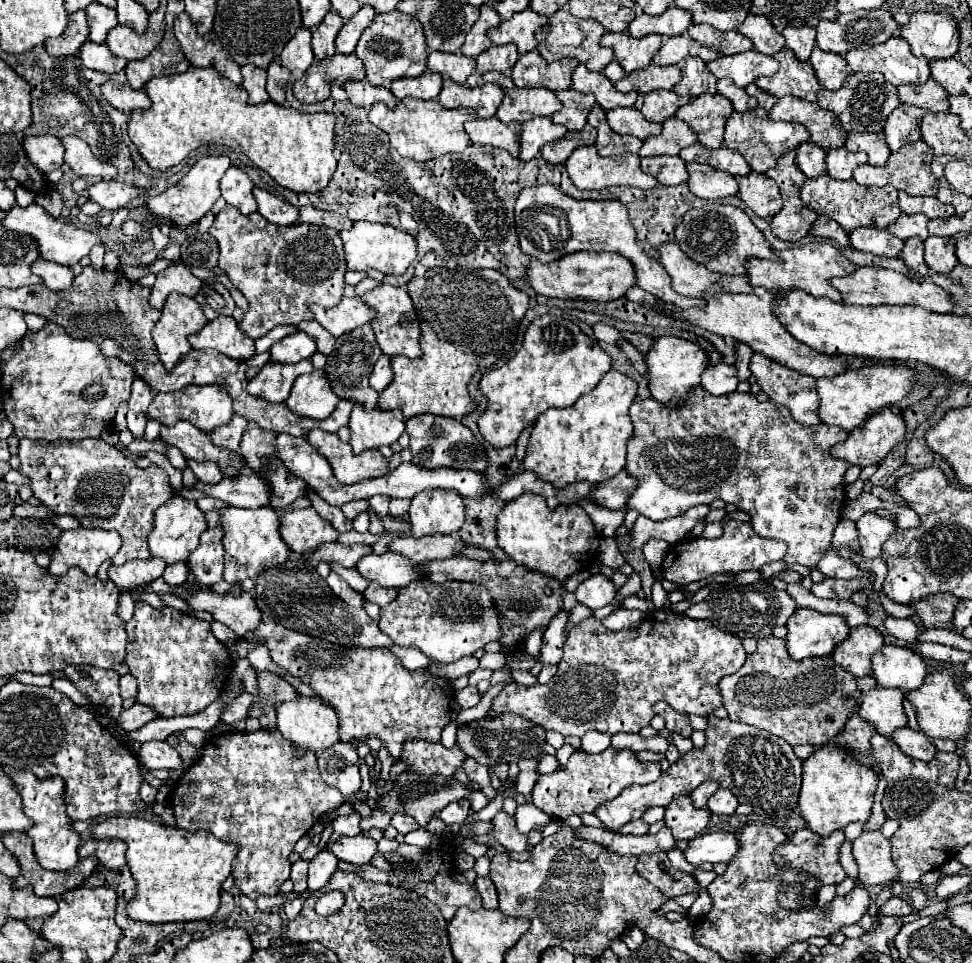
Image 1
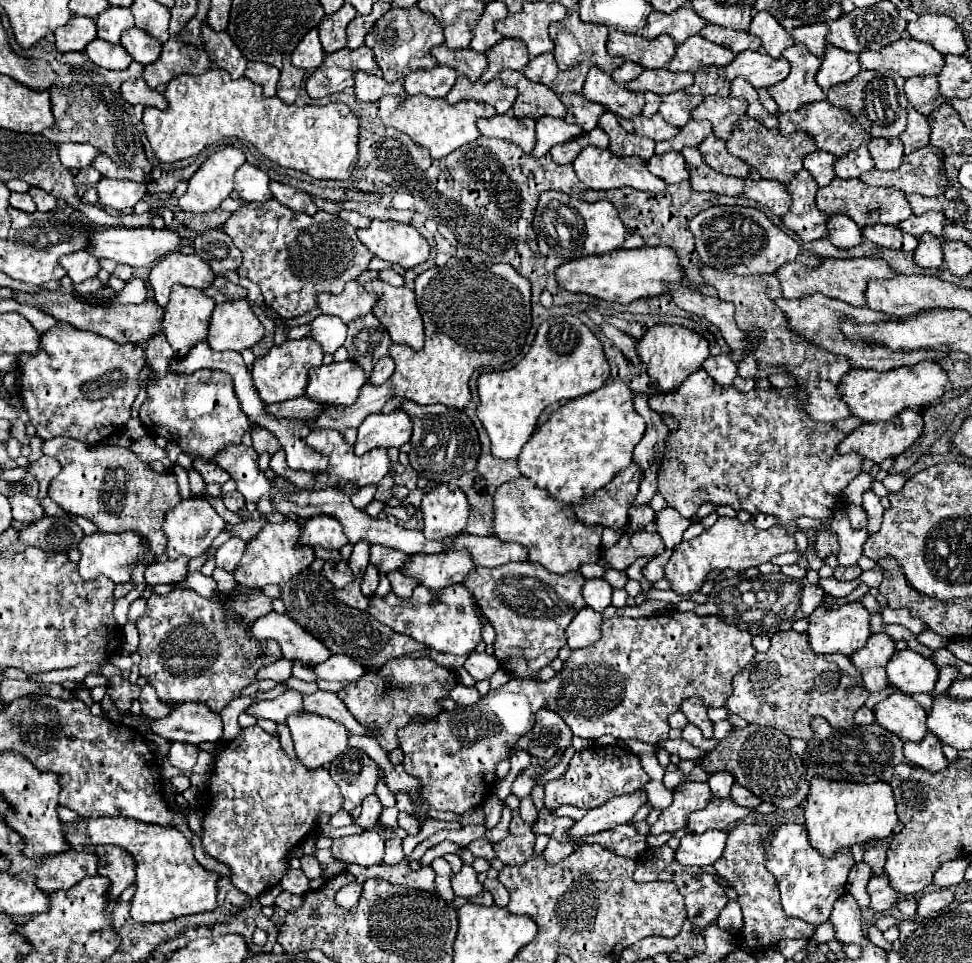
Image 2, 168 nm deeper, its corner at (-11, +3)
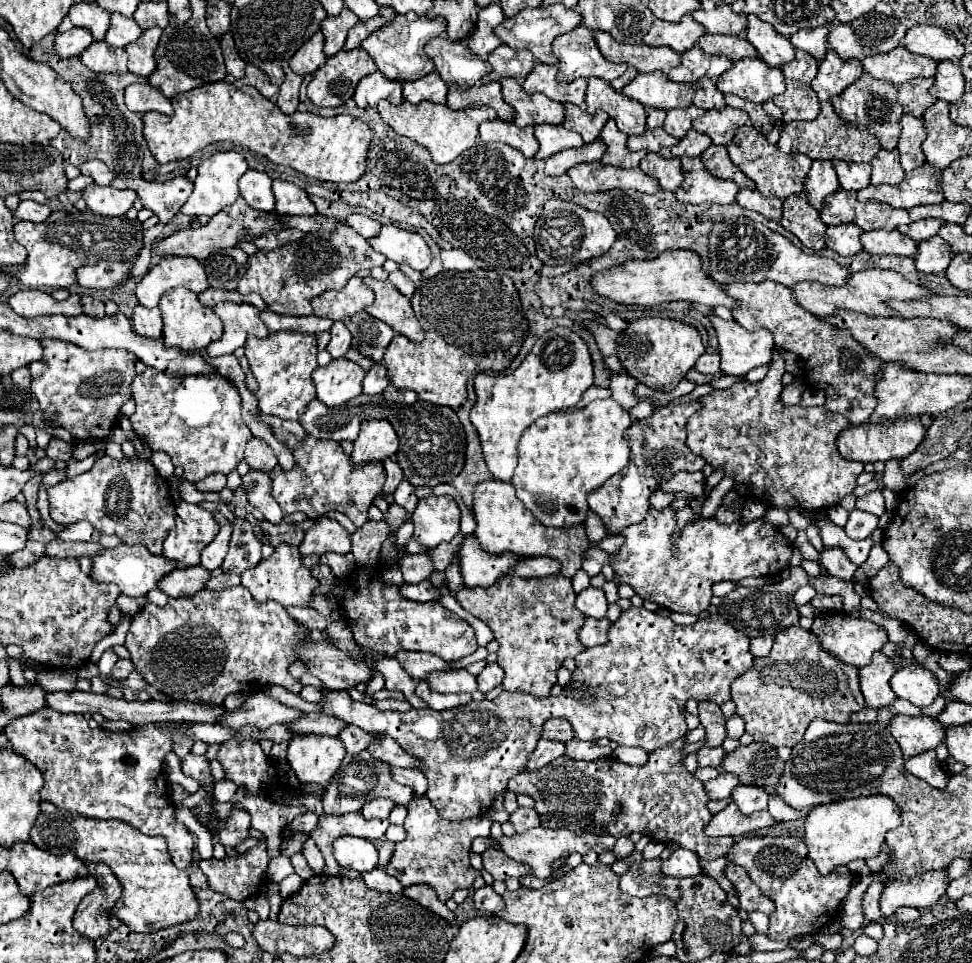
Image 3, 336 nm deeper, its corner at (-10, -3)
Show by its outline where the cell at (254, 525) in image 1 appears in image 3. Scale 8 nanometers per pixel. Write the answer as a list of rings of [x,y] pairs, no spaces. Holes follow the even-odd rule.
[[[280,543],[268,559],[262,559],[262,563],[258,563],[258,567],[242,573],[242,585],[252,593],[256,601],[274,599],[282,607],[288,607],[288,605],[306,607],[310,603],[312,591],[318,587],[318,581],[312,577],[310,569],[302,565],[300,551],[294,545]]]

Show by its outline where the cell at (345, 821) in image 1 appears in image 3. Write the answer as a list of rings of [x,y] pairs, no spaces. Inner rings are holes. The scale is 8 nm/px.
[[[374,799],[374,801],[364,803],[362,815],[364,815],[364,819],[388,819],[392,807],[394,807],[394,803],[390,799]]]

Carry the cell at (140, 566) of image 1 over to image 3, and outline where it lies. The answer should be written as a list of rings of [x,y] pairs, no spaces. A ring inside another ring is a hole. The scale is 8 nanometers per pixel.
[[[202,565],[174,569],[170,575],[166,575],[166,579],[162,579],[158,589],[170,597],[190,597],[206,587],[208,577],[210,571],[206,571]]]

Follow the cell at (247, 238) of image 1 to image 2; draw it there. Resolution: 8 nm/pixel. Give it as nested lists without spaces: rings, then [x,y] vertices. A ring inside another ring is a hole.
[[[275,199],[241,207],[223,225],[223,231],[243,253],[237,275],[255,281],[267,305],[285,319],[315,309],[319,293],[341,293],[345,283],[357,279],[373,259],[371,251],[357,239],[355,227],[337,215],[317,211],[309,217],[287,209]]]

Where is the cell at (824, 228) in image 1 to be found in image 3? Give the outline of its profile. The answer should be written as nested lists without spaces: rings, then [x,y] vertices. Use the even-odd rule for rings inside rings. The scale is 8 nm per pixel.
[[[854,223],[830,225],[826,231],[826,247],[838,255],[856,255],[858,251],[862,251],[860,231],[862,229]]]

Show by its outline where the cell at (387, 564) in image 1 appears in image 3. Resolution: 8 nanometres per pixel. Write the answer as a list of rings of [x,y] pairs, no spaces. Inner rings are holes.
[[[476,535],[466,537],[460,547],[460,573],[464,587],[490,587],[502,575],[508,575],[520,557],[512,553],[488,553],[478,543]]]

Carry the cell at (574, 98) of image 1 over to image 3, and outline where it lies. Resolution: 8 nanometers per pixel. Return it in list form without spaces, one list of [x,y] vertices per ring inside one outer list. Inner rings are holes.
[[[566,103],[564,107],[566,107],[566,121],[562,125],[566,129],[572,129],[572,131],[580,133],[584,143],[594,141],[600,135],[604,123],[608,121],[608,115],[602,113],[602,111],[590,115],[586,109],[582,109],[582,107],[574,105],[574,103]]]

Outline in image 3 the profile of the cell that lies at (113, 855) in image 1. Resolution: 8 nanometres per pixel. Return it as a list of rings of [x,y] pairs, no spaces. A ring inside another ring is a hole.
[[[92,863],[90,875],[98,879],[98,887],[80,901],[74,913],[74,929],[98,941],[110,933],[110,907],[122,897],[122,885],[106,863]]]

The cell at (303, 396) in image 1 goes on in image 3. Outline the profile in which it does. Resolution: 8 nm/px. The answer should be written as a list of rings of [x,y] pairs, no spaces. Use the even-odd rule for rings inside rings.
[[[334,359],[326,367],[318,367],[312,373],[316,395],[328,407],[338,407],[362,393],[362,379],[366,371],[348,361],[348,359]]]

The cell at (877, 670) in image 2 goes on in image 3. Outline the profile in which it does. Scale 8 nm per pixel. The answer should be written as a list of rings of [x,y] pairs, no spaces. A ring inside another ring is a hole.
[[[876,651],[872,663],[860,667],[860,689],[866,699],[866,705],[872,709],[880,709],[892,705],[896,693],[890,689],[890,677],[896,673],[896,665],[882,651]]]

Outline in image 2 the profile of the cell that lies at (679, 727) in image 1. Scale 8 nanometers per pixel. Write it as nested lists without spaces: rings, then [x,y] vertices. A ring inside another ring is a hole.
[[[699,697],[685,699],[683,705],[681,705],[681,711],[687,715],[689,723],[697,725],[703,731],[703,737],[705,739],[711,739],[713,737],[713,723],[707,717],[707,707],[705,707],[703,701],[699,701]]]

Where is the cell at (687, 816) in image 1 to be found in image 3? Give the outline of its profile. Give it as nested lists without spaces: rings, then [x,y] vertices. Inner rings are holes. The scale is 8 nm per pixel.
[[[730,803],[720,813],[712,815],[708,827],[704,827],[704,833],[708,837],[742,837],[752,831],[772,827],[776,821],[770,817],[768,811],[758,811],[752,815],[744,815],[734,803]]]

